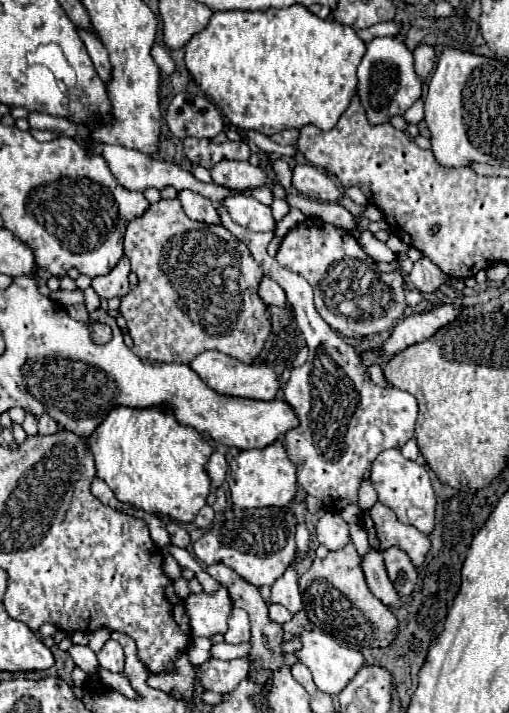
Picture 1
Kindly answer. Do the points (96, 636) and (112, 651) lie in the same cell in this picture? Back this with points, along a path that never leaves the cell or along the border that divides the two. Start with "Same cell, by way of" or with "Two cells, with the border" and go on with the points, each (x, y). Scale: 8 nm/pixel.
Two cells, with the border (96, 654), (103, 648), (103, 645), (111, 638)

